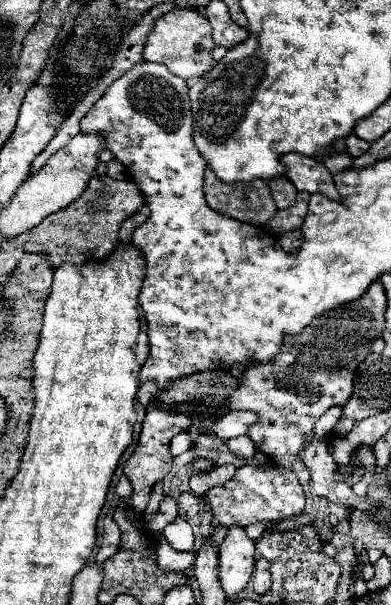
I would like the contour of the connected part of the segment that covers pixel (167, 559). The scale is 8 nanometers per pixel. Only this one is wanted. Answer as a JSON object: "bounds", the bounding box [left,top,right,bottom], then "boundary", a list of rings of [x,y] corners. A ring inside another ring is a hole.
{"bounds":[155,533,197,571],"boundary":[[[155,533],[157,539],[157,565],[159,569],[165,571],[173,571],[173,569],[189,569],[197,557],[195,551],[183,553],[183,551],[175,551],[163,533]]]}

